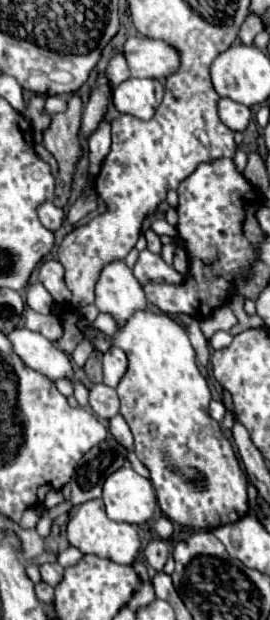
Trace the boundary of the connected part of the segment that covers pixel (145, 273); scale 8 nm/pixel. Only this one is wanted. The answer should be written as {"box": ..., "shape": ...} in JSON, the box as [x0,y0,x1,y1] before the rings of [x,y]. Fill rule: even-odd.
{"box":[133,249,185,285],"shape":[[[147,249],[139,253],[139,261],[133,267],[133,275],[141,285],[145,283],[183,283],[185,279],[185,275],[167,267],[159,255],[153,255]]]}

